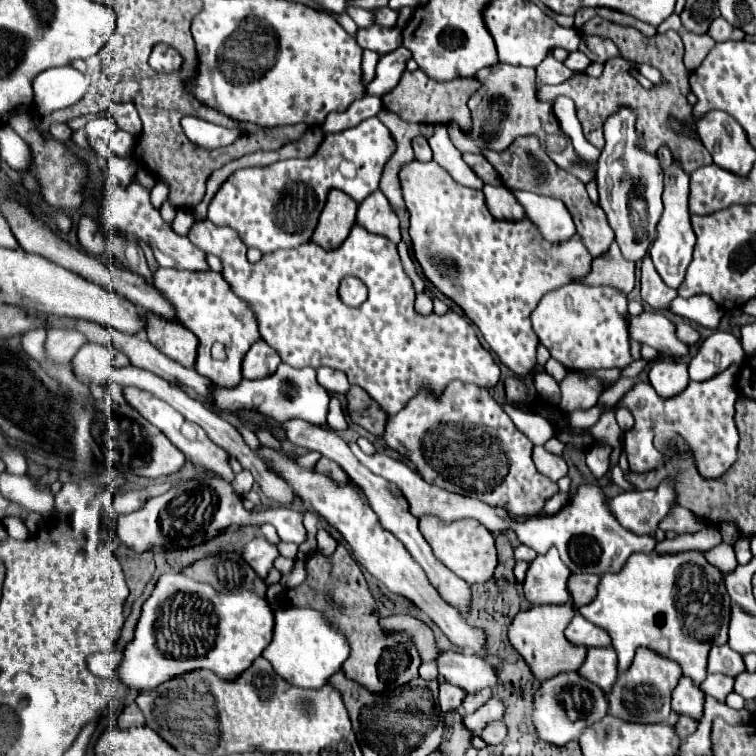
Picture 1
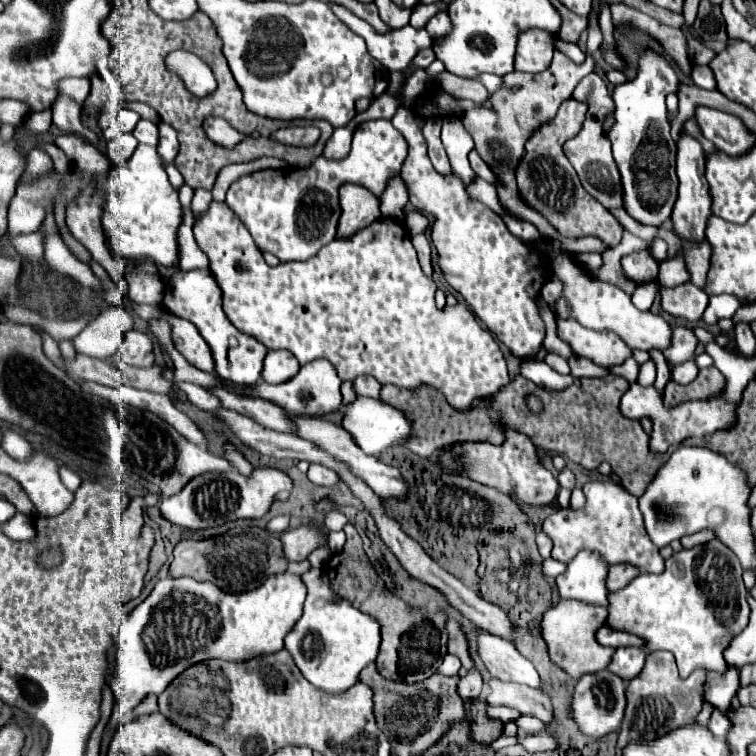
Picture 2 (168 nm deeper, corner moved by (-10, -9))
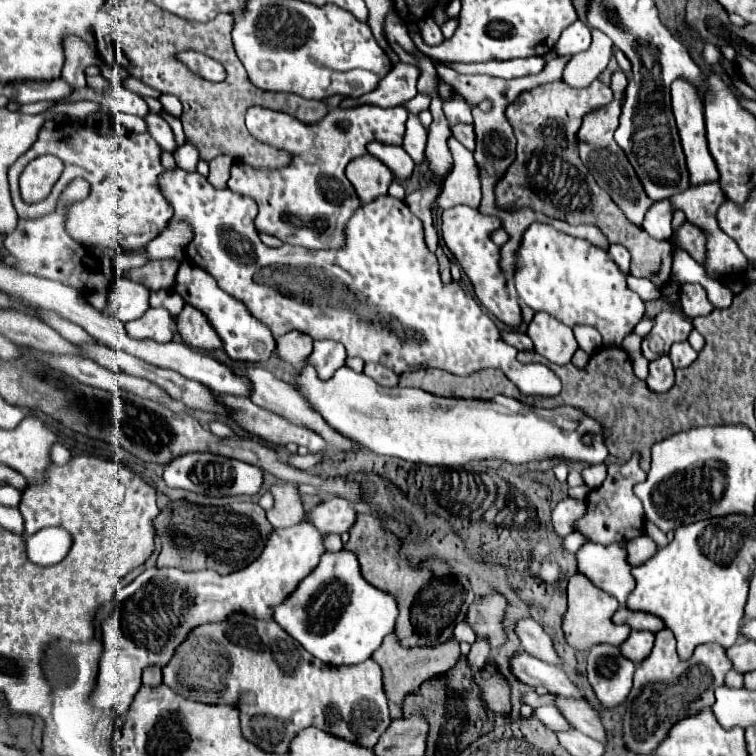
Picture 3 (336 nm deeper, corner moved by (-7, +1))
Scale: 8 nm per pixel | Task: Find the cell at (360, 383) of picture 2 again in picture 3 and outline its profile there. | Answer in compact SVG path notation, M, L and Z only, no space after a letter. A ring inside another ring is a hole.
M365 364L365 374L379 382L379 386L397 386L399 382L399 376L381 364Z

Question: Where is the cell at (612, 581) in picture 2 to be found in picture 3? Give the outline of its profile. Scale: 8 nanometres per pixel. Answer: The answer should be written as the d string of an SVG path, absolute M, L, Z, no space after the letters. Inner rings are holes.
M643 534L639 538L633 538L631 542L627 542L627 552L629 552L631 566L639 566L639 564L647 562L649 558L655 556L657 550L659 550L657 544L647 534Z

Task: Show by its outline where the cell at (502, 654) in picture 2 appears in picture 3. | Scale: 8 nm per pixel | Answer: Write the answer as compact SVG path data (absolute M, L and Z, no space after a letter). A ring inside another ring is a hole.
M523 652L511 660L511 668L513 674L527 686L545 686L549 692L557 692L561 696L583 698L583 692L569 680L565 670L559 666L547 666L547 662L539 662L537 658Z

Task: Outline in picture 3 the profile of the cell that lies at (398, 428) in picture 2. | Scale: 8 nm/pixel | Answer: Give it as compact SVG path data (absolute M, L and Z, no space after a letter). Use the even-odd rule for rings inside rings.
M305 364L303 370L297 370L295 384L297 390L305 396L305 400L323 416L323 420L343 436L359 442L361 446L365 446L375 454L395 456L415 464L463 466L469 462L485 462L493 458L509 464L529 464L543 460L565 460L565 462L579 460L587 464L601 464L609 456L603 438L603 426L575 406L537 408L503 394L497 394L491 400L469 400L469 398L443 398L425 392L421 388L401 388L401 386L385 388L371 382L367 374L357 374L347 366L339 368L329 380L321 380L315 366ZM585 434L592 434L591 444L582 442Z

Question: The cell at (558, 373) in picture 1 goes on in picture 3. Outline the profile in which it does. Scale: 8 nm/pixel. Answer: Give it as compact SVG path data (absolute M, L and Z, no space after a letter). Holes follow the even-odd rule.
M537 312L529 322L527 336L533 340L533 348L555 364L571 362L579 348L573 330L543 312Z

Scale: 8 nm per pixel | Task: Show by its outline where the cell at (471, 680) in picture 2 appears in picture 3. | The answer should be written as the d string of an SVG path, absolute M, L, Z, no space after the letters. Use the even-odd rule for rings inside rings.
M485 638L475 640L473 646L471 646L471 652L469 652L467 660L471 662L473 668L483 668L485 662L487 662L487 658L489 658L489 642Z

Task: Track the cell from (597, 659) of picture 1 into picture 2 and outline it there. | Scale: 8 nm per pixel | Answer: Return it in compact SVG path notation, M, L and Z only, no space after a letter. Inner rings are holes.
M616 648L608 664L608 670L628 682L644 668L644 660L646 654L642 652L642 648Z

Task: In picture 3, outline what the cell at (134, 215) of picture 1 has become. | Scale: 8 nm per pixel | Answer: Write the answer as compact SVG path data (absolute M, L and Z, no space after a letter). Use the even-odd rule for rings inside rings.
M107 114L95 124L61 124L53 130L41 128L37 142L11 166L9 184L17 214L29 212L31 216L33 212L41 212L41 216L45 216L55 212L59 194L73 178L85 178L91 184L91 194L67 210L67 232L73 234L73 238L83 246L137 252L143 250L147 242L153 240L171 220L171 206L167 206L159 194L161 172L161 148L151 134L129 132L113 118L113 114ZM43 154L59 156L65 162L65 170L45 200L27 204L19 194L19 176L33 158Z

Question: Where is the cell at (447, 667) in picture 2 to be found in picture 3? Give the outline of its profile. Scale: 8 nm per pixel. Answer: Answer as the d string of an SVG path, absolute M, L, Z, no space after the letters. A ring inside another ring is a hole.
M459 622L457 626L455 626L455 634L453 634L453 638L455 640L459 640L459 642L475 642L475 632L473 632L473 628L471 628L471 624L469 622Z

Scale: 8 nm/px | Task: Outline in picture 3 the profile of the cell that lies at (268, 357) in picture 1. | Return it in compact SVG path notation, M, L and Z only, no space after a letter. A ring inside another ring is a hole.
M291 330L291 332L283 334L281 338L277 338L279 356L295 366L301 364L303 360L307 360L311 350L313 350L313 338L299 330Z

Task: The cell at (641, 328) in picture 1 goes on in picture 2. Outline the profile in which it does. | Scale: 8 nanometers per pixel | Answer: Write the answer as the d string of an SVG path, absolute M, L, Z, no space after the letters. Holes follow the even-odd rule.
M538 244L538 248L542 248L544 252L550 254L552 270L554 270L556 278L560 278L564 282L564 298L558 302L558 314L560 316L572 316L586 328L612 330L632 350L636 348L636 350L646 350L646 352L648 350L662 350L664 352L666 348L670 348L672 326L660 314L638 310L630 302L630 296L624 294L620 288L616 288L612 284L590 280L574 260L570 260L566 256L556 256L546 244Z

